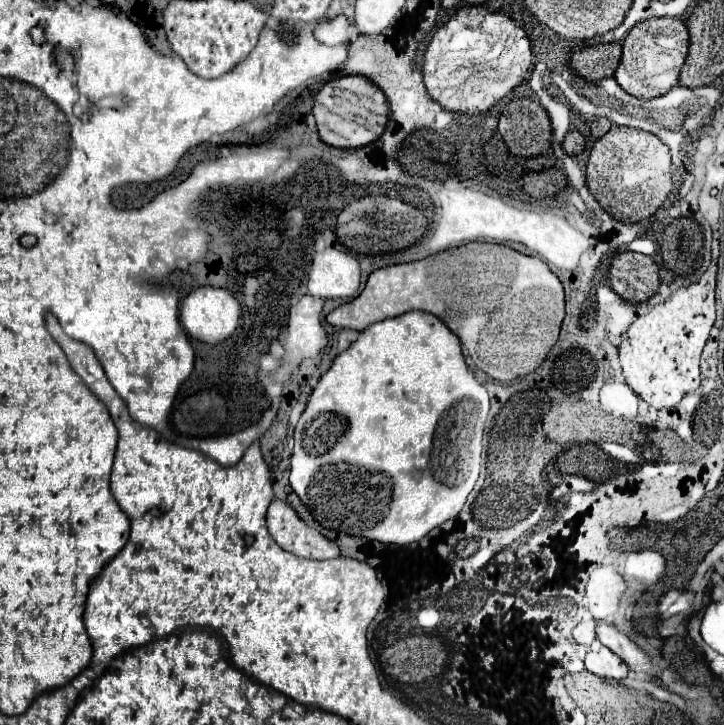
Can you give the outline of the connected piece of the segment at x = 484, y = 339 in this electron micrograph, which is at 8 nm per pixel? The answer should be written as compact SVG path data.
M471 242L459 248L451 248L445 256L449 256L449 280L443 280L443 276L433 280L429 278L429 284L425 278L421 280L419 274L425 272L423 260L379 268L367 278L367 284L357 298L327 314L327 322L331 326L353 328L361 332L379 320L401 316L409 310L423 310L441 318L459 336L463 348L473 358L475 366L491 378L507 382L533 372L557 342L559 328L565 318L565 294L559 278L549 270L543 260L521 254L501 244Z

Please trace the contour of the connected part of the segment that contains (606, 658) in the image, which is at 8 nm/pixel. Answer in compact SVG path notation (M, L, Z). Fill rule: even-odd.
M601 646L599 650L593 650L585 656L585 668L589 672L593 672L595 676L601 676L607 680L623 680L629 670L627 664L605 646Z

